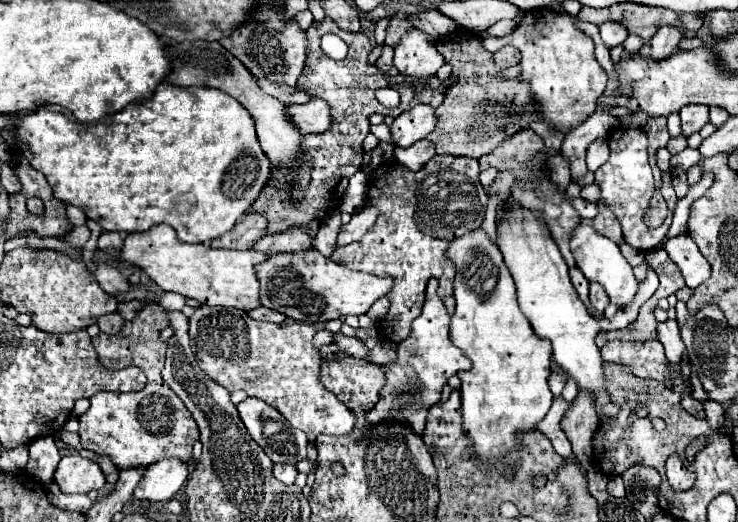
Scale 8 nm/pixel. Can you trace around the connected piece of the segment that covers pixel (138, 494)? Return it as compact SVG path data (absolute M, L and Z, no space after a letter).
M162 460L146 468L140 484L134 488L136 500L166 502L170 500L186 482L188 466L182 460Z

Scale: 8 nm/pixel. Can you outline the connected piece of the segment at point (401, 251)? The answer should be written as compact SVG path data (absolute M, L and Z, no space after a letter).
M434 156L420 172L402 170L398 164L384 166L378 176L368 182L366 206L376 206L380 216L358 242L336 248L332 260L344 260L350 270L370 272L374 276L390 276L394 286L388 294L390 310L378 324L378 336L386 342L400 344L410 336L414 318L420 316L424 290L430 278L438 280L438 296L452 296L454 264L444 258L448 244L480 228L488 194L478 182L478 160Z

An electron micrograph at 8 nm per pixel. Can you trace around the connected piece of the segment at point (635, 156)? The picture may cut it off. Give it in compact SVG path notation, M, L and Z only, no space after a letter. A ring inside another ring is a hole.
M616 128L608 137L610 149L608 162L602 164L594 172L594 176L596 176L594 182L602 190L602 202L612 210L612 214L620 222L626 244L630 244L632 248L642 250L642 252L648 252L648 250L656 248L666 238L668 228L672 224L672 212L674 212L674 206L678 202L678 198L674 194L674 188L672 188L672 182L670 182L670 172L666 172L666 184L662 184L664 186L662 194L664 194L668 206L672 206L670 208L670 216L656 230L652 230L652 228L648 228L644 224L644 212L648 210L648 202L650 202L652 192L654 192L654 184L652 186L646 184L646 182L652 182L652 170L650 170L650 164L648 164L646 144L648 142L646 142L646 132L644 130L640 130L640 128ZM646 176L648 176L648 180L646 180Z

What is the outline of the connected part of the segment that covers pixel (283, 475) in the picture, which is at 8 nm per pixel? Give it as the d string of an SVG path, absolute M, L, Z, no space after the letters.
M274 464L274 476L276 476L280 482L288 484L288 486L294 484L296 474L298 474L298 470L296 470L294 464Z

